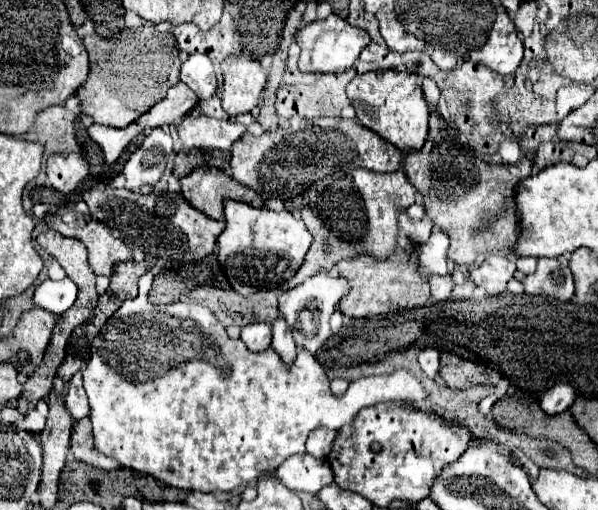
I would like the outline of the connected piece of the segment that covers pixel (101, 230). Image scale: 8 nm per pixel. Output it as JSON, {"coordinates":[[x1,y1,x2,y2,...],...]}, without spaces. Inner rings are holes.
{"coordinates":[[63,208,45,220,49,228,63,236,81,240,89,250,89,264,97,276,111,276,113,266,121,260,131,260,131,250,119,238,113,238,105,224,99,224,91,214,81,214,75,208]]}

